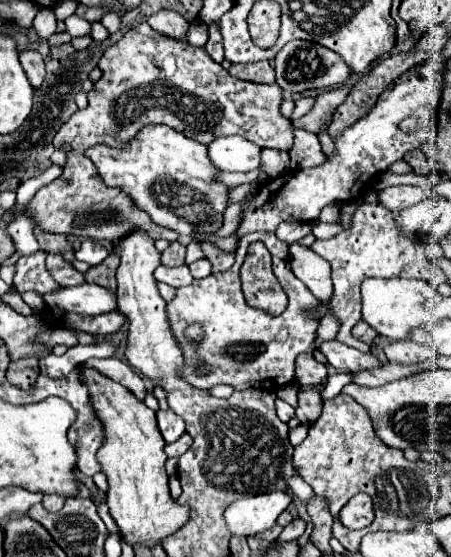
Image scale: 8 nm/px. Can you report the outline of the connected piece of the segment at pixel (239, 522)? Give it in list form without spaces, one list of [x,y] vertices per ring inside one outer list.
[[[287,491],[261,493],[239,499],[225,509],[225,519],[233,535],[249,537],[271,529],[277,517],[289,507],[291,495]]]

